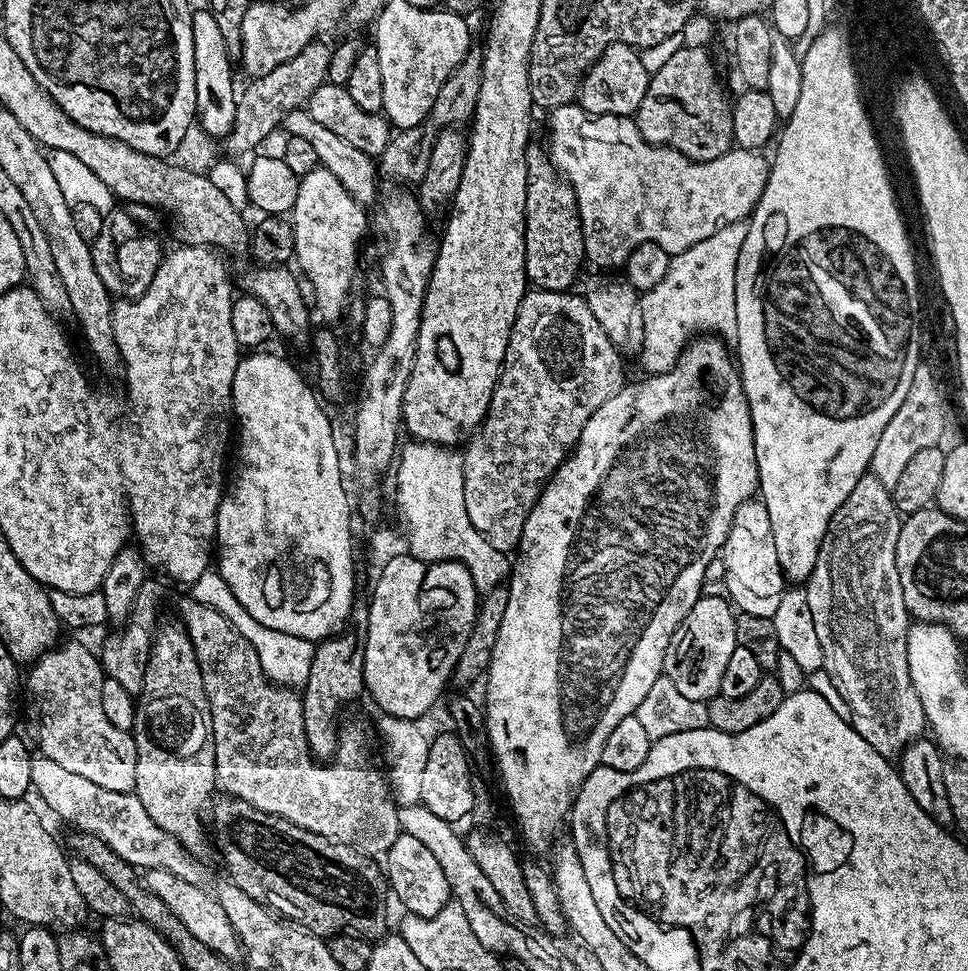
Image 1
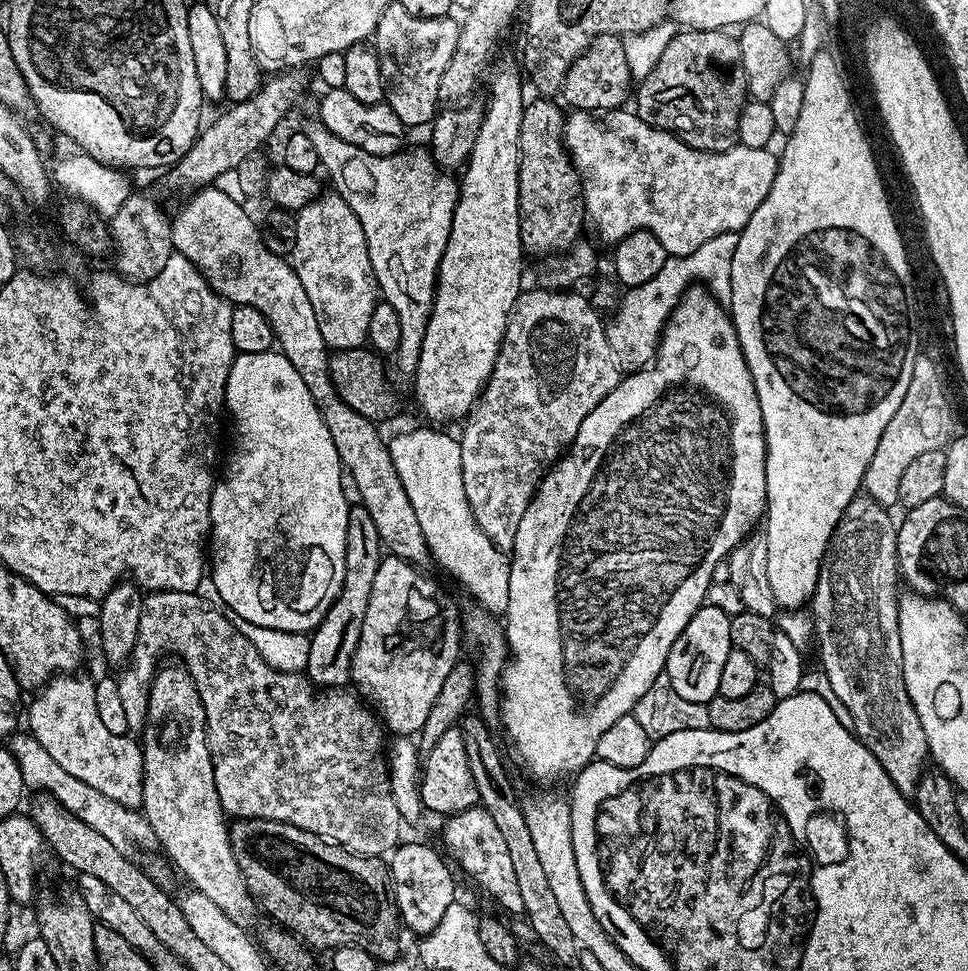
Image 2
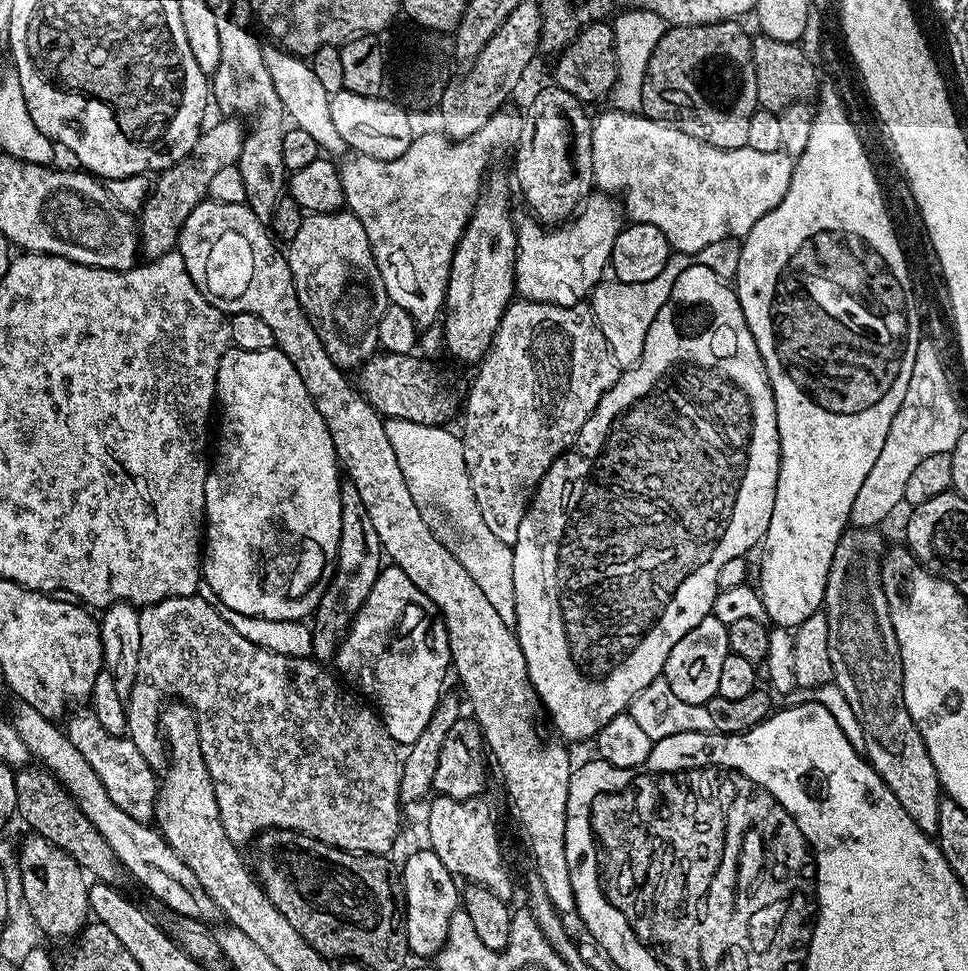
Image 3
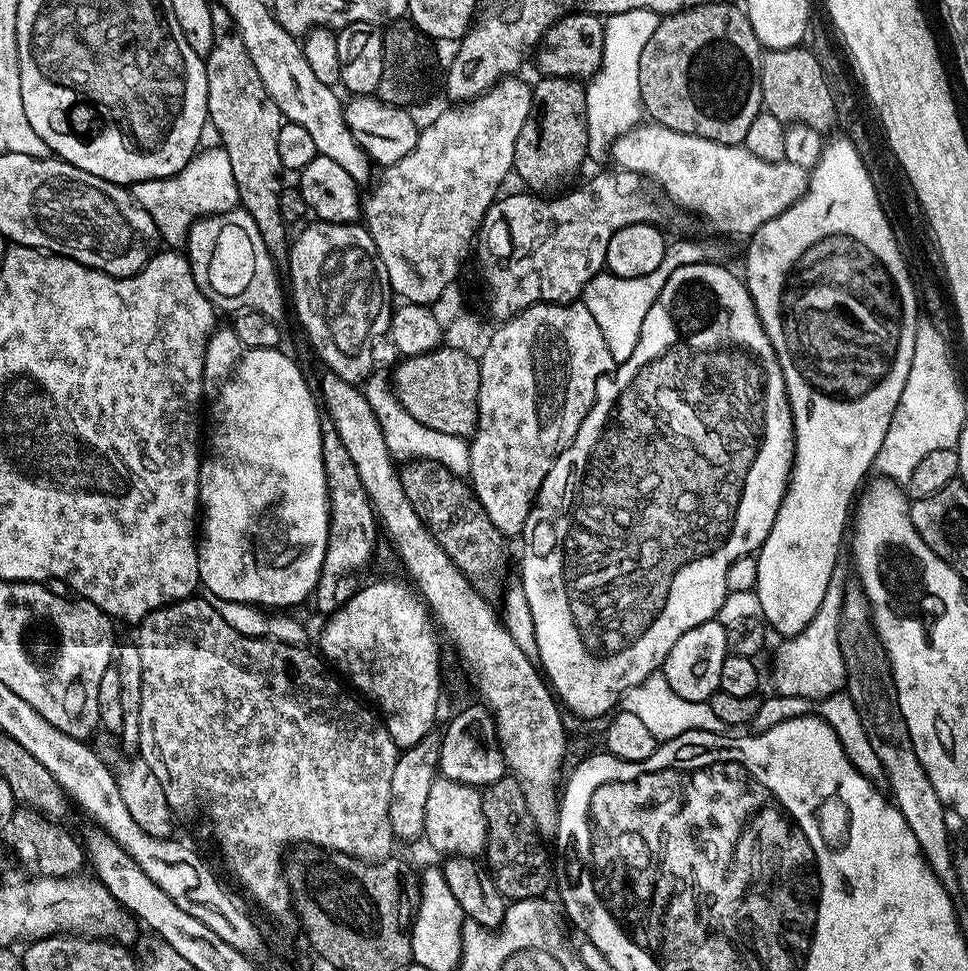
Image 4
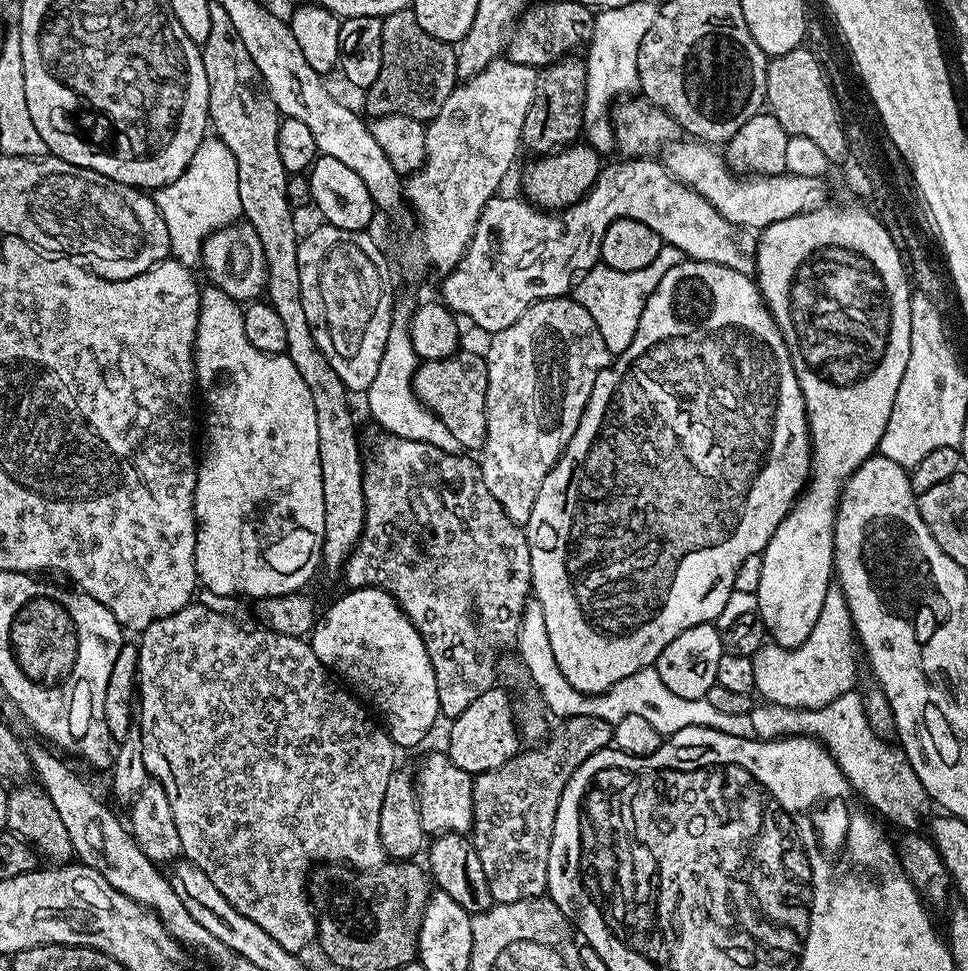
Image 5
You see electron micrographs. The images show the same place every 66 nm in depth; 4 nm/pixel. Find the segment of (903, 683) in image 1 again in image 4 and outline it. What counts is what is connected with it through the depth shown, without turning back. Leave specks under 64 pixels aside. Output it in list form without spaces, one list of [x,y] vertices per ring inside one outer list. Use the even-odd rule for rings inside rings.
[[[848,586],[845,590],[839,639],[842,658],[845,659],[846,693],[853,700],[854,709],[857,710],[858,718],[865,728],[866,737],[881,763],[883,775],[888,778],[888,784],[892,787],[891,799],[902,814],[902,818],[906,818],[906,826],[914,830],[914,838],[918,838],[918,846],[927,861],[930,858],[928,840],[934,842],[934,826],[930,826],[930,816],[926,816],[926,808],[938,808],[938,818],[946,818],[946,809],[938,798],[934,786],[930,786],[930,778],[922,762],[918,762],[918,756],[914,754],[910,730],[906,730],[906,722],[898,706],[892,667],[876,629],[872,626],[868,599],[864,597],[864,591],[859,586]]]

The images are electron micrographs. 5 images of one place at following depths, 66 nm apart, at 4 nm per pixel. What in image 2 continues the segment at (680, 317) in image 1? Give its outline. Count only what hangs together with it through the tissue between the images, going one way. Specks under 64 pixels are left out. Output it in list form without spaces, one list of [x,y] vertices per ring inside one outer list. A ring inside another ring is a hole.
[[[720,232],[718,238],[710,238],[710,242],[698,246],[694,254],[669,256],[662,270],[658,270],[650,282],[629,288],[619,297],[619,303],[610,316],[612,321],[607,321],[606,331],[610,350],[614,350],[614,358],[620,364],[621,373],[639,372],[656,359],[656,350],[660,347],[660,337],[664,335],[664,325],[668,322],[669,314],[676,308],[680,297],[697,282],[717,298],[727,297],[731,293],[730,262],[734,262],[737,246],[737,233]]]

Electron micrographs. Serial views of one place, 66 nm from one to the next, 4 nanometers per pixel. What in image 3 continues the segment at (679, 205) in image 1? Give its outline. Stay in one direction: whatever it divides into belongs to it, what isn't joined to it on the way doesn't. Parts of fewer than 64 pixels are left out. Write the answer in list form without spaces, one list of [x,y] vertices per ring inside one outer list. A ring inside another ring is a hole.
[[[607,111],[592,120],[595,187],[601,193],[624,192],[623,215],[633,224],[658,226],[658,230],[666,234],[666,242],[673,253],[695,257],[714,242],[743,238],[762,214],[774,210],[778,202],[782,202],[790,186],[794,160],[783,150],[767,153],[747,146],[715,148],[706,142],[698,142],[698,138],[690,138],[690,134],[661,120],[652,120],[643,114]]]

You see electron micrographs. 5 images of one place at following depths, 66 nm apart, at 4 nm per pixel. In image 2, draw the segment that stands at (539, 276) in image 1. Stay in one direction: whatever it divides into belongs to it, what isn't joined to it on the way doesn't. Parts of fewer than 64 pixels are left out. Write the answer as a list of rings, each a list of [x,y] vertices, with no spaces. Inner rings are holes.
[[[536,98],[533,104],[531,101],[524,105],[520,127],[518,202],[520,244],[529,257],[552,258],[567,252],[581,239],[580,227],[586,224],[584,183],[564,146],[565,119],[565,109],[555,99]]]

